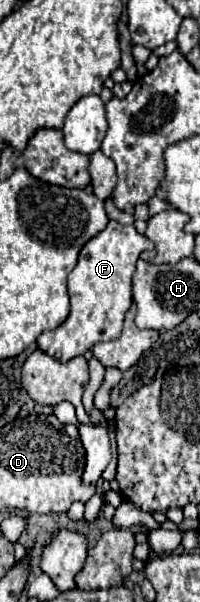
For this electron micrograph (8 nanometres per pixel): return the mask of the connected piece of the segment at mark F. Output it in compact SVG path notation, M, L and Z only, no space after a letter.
M114 220L96 234L78 256L76 268L68 274L68 296L70 296L70 314L62 326L52 332L38 336L38 348L60 360L68 362L74 356L82 356L98 342L116 340L122 332L124 314L132 304L132 274L140 252L152 250L154 244L136 232L136 228L122 226Z

